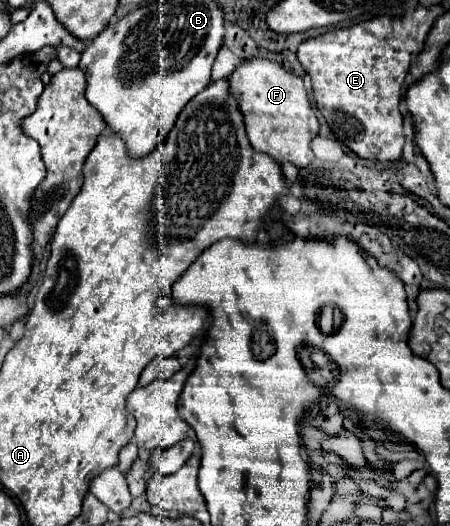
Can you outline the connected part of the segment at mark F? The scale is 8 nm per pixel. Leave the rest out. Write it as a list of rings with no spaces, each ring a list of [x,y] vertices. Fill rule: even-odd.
[[[247,57],[229,77],[229,93],[237,101],[237,109],[243,113],[245,131],[255,151],[271,155],[275,161],[291,161],[295,167],[305,167],[313,161],[309,147],[311,139],[319,131],[317,117],[311,109],[303,79],[285,71],[279,63]]]

